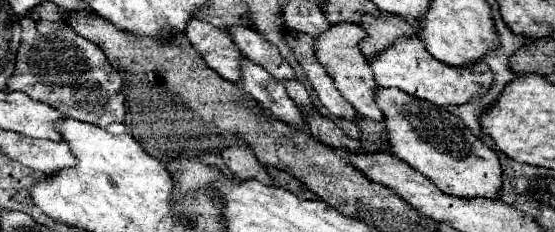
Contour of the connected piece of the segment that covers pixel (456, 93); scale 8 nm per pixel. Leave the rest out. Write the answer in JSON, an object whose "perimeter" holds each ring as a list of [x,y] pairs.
{"perimeter":[[[416,35],[410,37],[398,37],[390,47],[386,47],[382,53],[370,57],[368,67],[374,73],[374,79],[380,87],[396,87],[400,91],[412,93],[414,97],[432,101],[434,105],[460,105],[466,103],[474,95],[482,95],[490,83],[492,83],[492,73],[490,69],[482,63],[470,63],[464,67],[454,67],[446,65],[438,59],[434,59],[418,41]]]}

